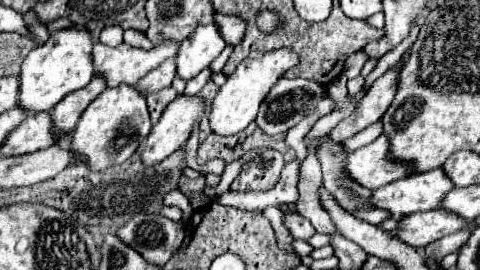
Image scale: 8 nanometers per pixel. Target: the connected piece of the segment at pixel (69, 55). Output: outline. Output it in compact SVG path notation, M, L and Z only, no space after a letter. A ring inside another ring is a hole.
M76 26L52 32L50 40L42 46L36 46L22 62L22 72L18 78L20 82L18 108L32 114L50 112L66 94L88 86L94 76L90 54L92 54L92 38L86 28Z

